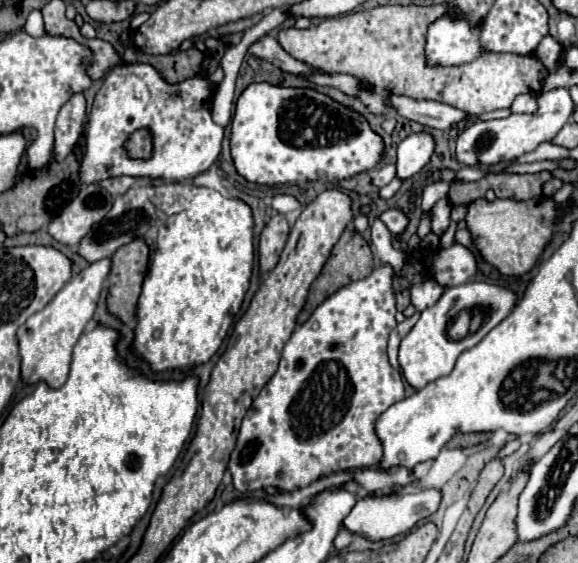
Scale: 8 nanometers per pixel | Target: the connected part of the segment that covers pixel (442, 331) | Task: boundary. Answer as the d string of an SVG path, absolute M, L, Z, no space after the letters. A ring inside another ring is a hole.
M468 282L462 286L454 286L454 288L446 288L444 294L440 296L440 300L426 308L420 316L420 320L416 322L416 326L410 330L410 334L402 340L400 344L400 366L404 372L404 378L410 382L410 386L414 386L416 390L424 388L428 382L438 380L440 376L448 376L454 370L456 358L476 346L494 326L498 326L516 306L516 294L508 288L496 286L496 284L488 284L488 282ZM462 310L478 310L482 314L482 324L478 326L476 332L464 336L464 338L450 338L448 330L454 322L454 318L462 312Z

